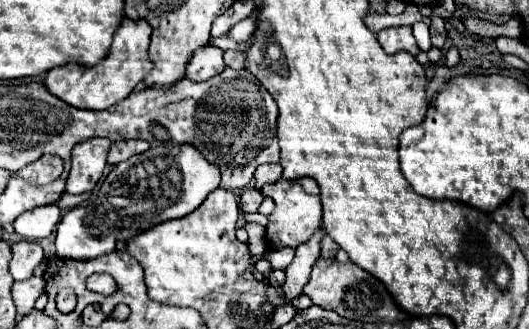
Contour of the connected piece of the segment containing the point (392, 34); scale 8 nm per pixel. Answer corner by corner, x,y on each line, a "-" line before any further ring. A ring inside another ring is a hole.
389,27
389,29
383,29
383,31
379,31
377,39
379,39
379,43
381,43
381,47
383,47
383,51
387,55
395,55
399,51
407,51
411,55
419,53
419,47
415,43
411,27

